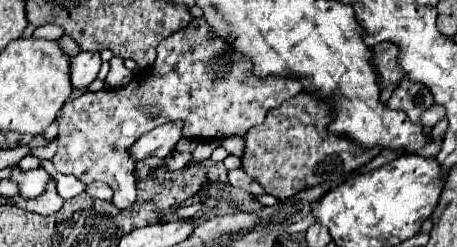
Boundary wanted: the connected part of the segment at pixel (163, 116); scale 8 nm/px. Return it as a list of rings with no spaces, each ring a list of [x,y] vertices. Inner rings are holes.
[[[204,19],[190,21],[184,29],[172,33],[158,45],[158,57],[148,71],[136,73],[128,87],[120,91],[98,91],[84,93],[74,101],[68,101],[60,113],[60,131],[58,131],[58,151],[52,159],[54,169],[64,175],[74,175],[82,183],[102,181],[108,183],[114,191],[112,203],[118,209],[128,209],[136,201],[136,177],[134,161],[128,157],[128,147],[146,131],[170,121],[184,121],[184,137],[196,139],[224,139],[232,135],[244,135],[250,127],[260,125],[268,109],[278,107],[286,99],[302,91],[300,81],[296,79],[276,79],[266,77],[264,81],[254,77],[252,63],[248,57],[232,53],[232,49],[214,33],[208,31]]]

